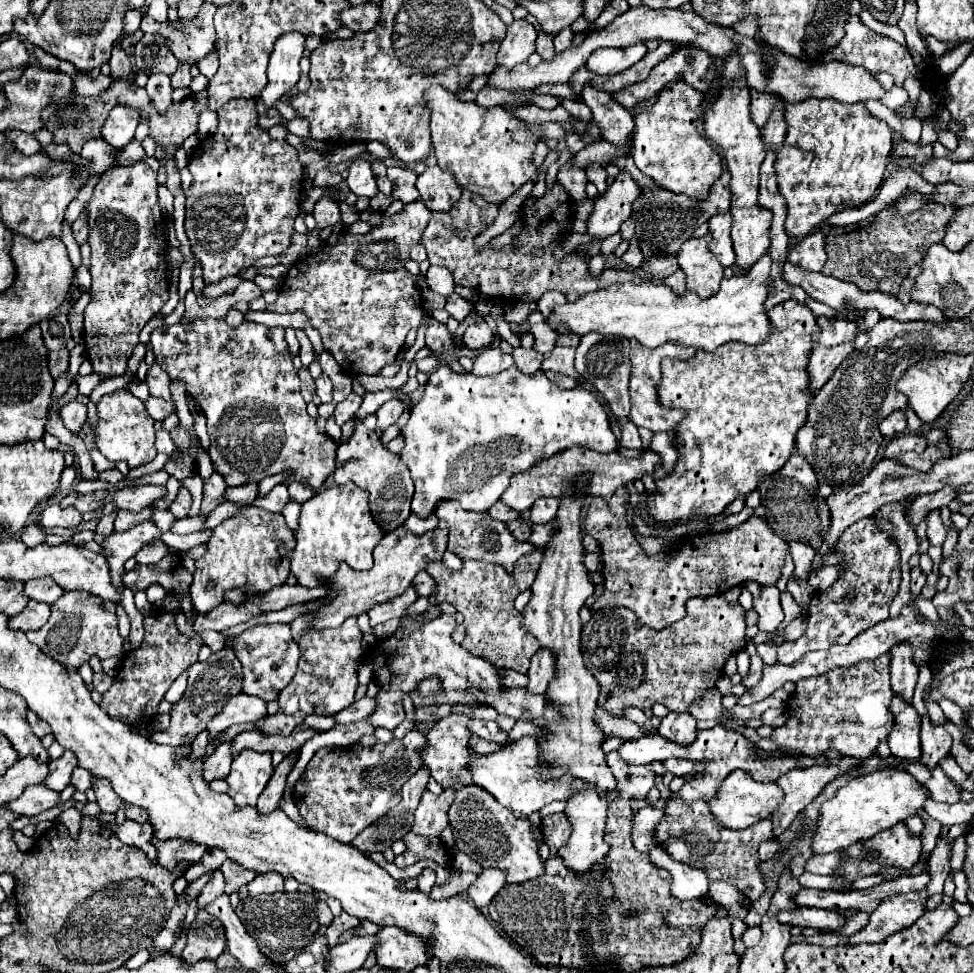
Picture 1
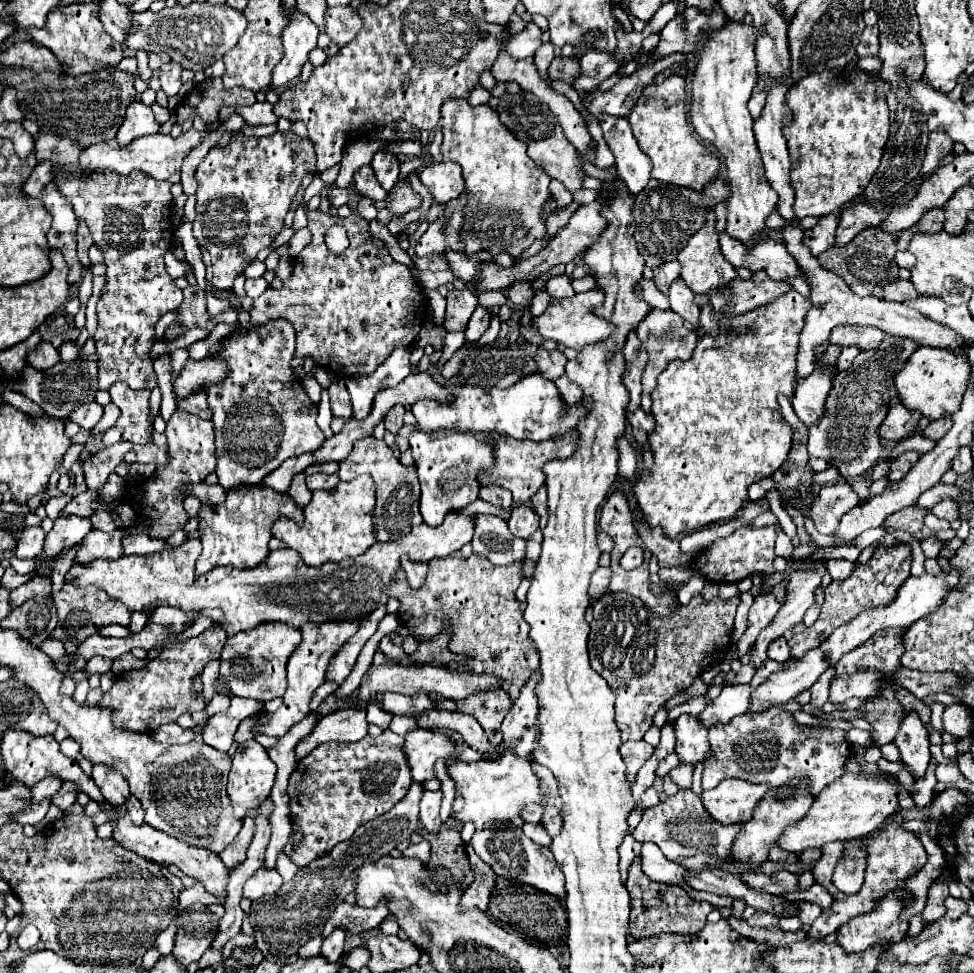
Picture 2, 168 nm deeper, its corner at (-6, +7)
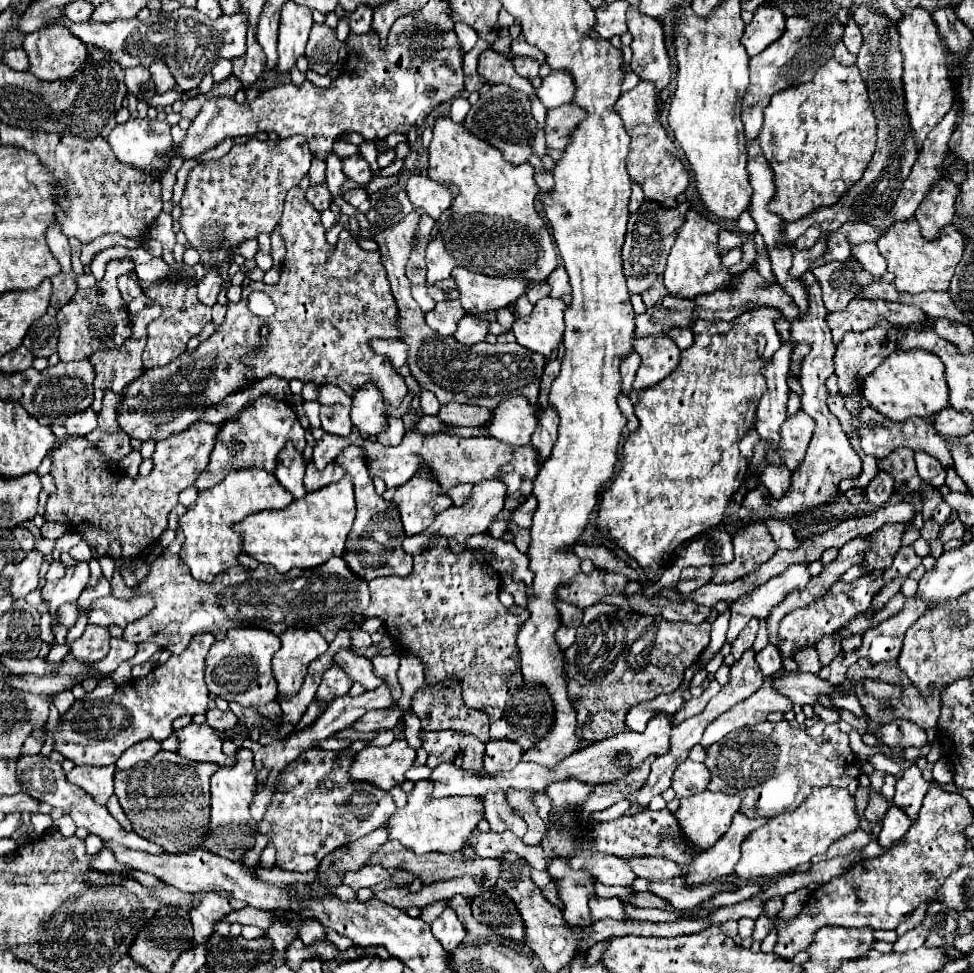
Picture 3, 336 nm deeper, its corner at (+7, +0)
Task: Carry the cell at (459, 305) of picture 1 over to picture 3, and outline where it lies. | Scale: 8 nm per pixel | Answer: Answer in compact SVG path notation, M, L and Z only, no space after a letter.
M455 299L455 301L441 301L441 303L437 303L435 309L427 313L425 319L427 319L427 325L431 329L435 329L437 333L441 333L445 337L445 335L453 335L455 333L457 323L459 323L459 319L463 315L465 315L465 309Z

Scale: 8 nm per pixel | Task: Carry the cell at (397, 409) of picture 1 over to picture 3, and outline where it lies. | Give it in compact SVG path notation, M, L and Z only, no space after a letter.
M391 417L391 419L389 419L389 427L387 427L387 431L385 431L385 433L379 433L379 435L377 435L377 441L379 441L381 445L395 447L395 445L401 443L403 435L405 435L403 421L397 419L397 417Z

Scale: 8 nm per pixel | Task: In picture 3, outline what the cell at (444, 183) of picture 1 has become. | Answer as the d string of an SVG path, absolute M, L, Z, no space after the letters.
M411 175L405 191L409 195L409 201L415 207L425 209L427 215L435 221L445 209L451 207L453 185L437 185L437 181L429 179L427 175Z

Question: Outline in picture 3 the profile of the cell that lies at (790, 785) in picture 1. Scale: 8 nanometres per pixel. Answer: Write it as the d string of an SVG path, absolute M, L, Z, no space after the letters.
M741 813L733 817L729 831L707 851L695 857L685 873L685 885L701 885L707 881L717 881L733 875L733 869L739 861L739 847L743 839L757 827L761 827L765 819L749 819Z

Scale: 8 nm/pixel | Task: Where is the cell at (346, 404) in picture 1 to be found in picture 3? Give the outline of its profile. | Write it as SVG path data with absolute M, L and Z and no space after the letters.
M363 385L353 393L351 421L361 433L377 435L387 431L387 411L381 401L381 393L377 393L373 385Z

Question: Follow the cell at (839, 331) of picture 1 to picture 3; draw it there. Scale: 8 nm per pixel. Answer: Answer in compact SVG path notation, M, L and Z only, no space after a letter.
M881 321L873 329L867 329L863 333L847 333L845 341L841 341L841 345L835 349L835 373L839 377L839 393L849 395L861 391L865 377L873 373L873 369L877 369L891 351L897 349L897 337L899 327L889 321Z

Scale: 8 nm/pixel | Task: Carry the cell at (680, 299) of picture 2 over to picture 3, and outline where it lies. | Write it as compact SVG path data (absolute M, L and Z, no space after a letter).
M674 327L669 331L668 335L675 341L675 345L679 349L685 349L685 347L689 347L693 343L693 333L691 333L690 329Z

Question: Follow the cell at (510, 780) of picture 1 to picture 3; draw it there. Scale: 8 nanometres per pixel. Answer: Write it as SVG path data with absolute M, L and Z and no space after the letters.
M417 781L413 791L407 795L407 805L395 809L395 813L385 823L389 831L389 841L399 841L405 849L415 851L417 855L423 853L455 853L465 847L465 839L477 823L481 821L481 803L479 797L443 797L433 799L429 797L429 781Z

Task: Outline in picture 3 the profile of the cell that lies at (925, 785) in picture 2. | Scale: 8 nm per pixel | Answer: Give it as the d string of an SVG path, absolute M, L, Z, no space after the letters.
M891 805L883 819L883 829L879 833L881 849L889 851L893 847L893 843L897 843L907 833L909 827L911 827L909 817L905 817L905 813L901 813L895 805Z

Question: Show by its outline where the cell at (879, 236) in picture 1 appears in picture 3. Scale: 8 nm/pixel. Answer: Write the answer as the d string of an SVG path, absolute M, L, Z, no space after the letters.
M853 261L829 263L813 269L817 281L821 283L823 303L827 311L841 311L857 297L861 287L867 287L873 277Z

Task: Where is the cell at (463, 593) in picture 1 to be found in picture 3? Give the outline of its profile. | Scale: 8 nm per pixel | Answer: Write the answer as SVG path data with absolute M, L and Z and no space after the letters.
M433 539L429 549L413 557L413 571L407 577L379 577L369 583L371 601L365 609L365 617L379 617L385 621L387 635L399 643L407 653L415 653L425 667L425 681L439 683L449 677L457 677L463 683L463 701L481 709L491 721L491 739L509 739L529 751L537 741L541 741L553 727L555 707L549 693L525 693L527 683L521 673L521 657L517 649L519 623L527 621L527 609L507 609L499 603L499 573L493 569L483 569L485 563L478 561L471 551L453 553L443 539Z

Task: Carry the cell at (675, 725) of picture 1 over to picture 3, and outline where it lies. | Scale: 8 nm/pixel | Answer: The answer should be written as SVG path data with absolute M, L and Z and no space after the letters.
M687 759L677 767L677 773L673 775L673 789L677 793L677 799L685 799L705 791L709 779L711 779L709 769L703 763L695 763Z

